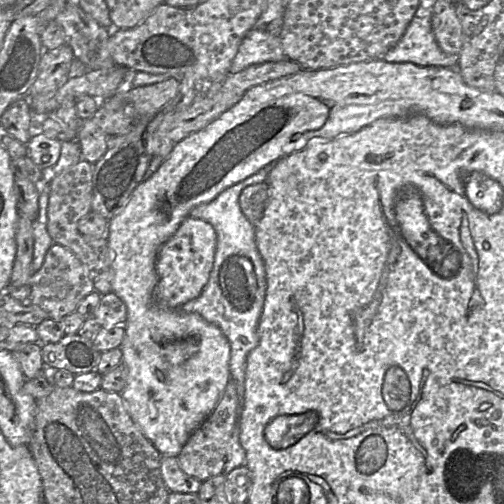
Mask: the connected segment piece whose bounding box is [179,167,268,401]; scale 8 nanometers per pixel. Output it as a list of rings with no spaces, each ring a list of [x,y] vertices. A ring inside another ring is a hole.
[[[268,167],[226,188],[212,201],[195,207],[190,216],[210,223],[216,231],[217,243],[213,268],[201,294],[180,306],[187,313],[197,313],[207,322],[216,325],[229,341],[230,380],[236,384],[241,398],[244,394],[245,374],[249,353],[257,346],[258,325],[266,290],[266,270],[255,239],[253,226],[241,210],[240,193],[248,186],[266,182]]]

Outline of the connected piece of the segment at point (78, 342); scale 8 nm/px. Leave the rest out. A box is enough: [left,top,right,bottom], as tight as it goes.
[42,334,100,376]

